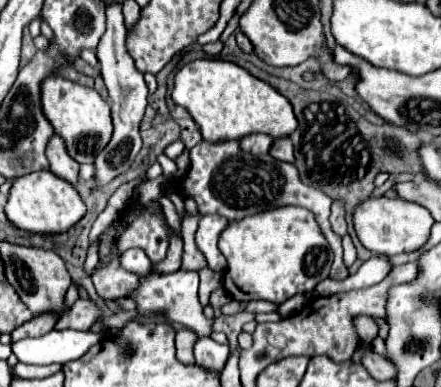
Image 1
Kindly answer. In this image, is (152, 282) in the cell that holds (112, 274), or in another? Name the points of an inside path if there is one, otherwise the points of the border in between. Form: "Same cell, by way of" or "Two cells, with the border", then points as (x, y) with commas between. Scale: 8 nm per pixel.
Two cells, with the border (119, 258), (120, 266), (139, 278), (136, 288), (129, 293), (129, 297)

